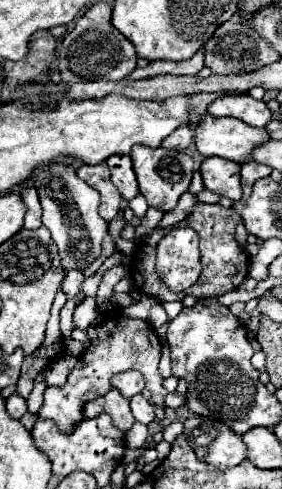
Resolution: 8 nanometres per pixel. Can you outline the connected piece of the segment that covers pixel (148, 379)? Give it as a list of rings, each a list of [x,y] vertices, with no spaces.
[[[119,307],[111,309],[103,315],[103,321],[97,327],[97,341],[89,349],[85,349],[85,353],[79,357],[65,385],[45,389],[45,403],[39,411],[39,417],[55,421],[63,433],[73,433],[77,423],[85,419],[83,415],[85,403],[109,393],[111,377],[125,369],[141,371],[141,375],[145,377],[145,387],[153,393],[153,403],[165,407],[163,399],[167,391],[163,389],[163,377],[157,371],[159,359],[161,359],[161,343],[155,329],[143,319],[133,319],[123,315]]]

